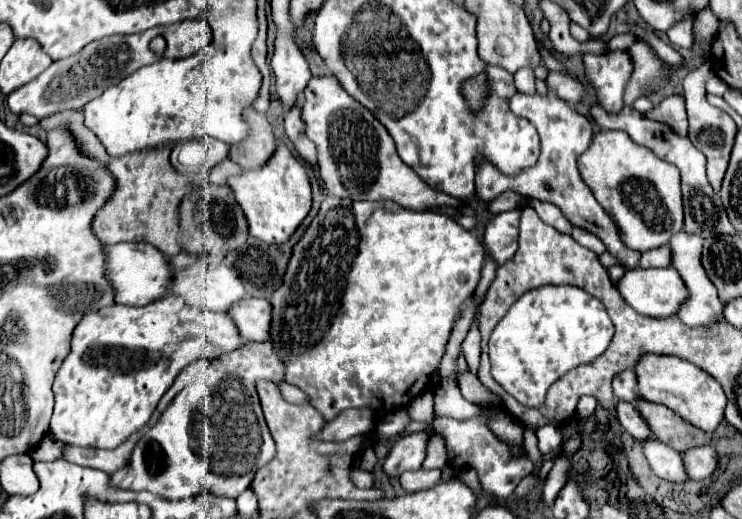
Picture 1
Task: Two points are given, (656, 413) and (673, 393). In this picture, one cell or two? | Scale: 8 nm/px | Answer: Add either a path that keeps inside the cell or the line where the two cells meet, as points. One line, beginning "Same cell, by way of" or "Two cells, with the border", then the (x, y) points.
Two cells, with the border (637, 395), (645, 397), (650, 402), (667, 406), (670, 410), (684, 418), (684, 420), (696, 426), (696, 428), (713, 436)

